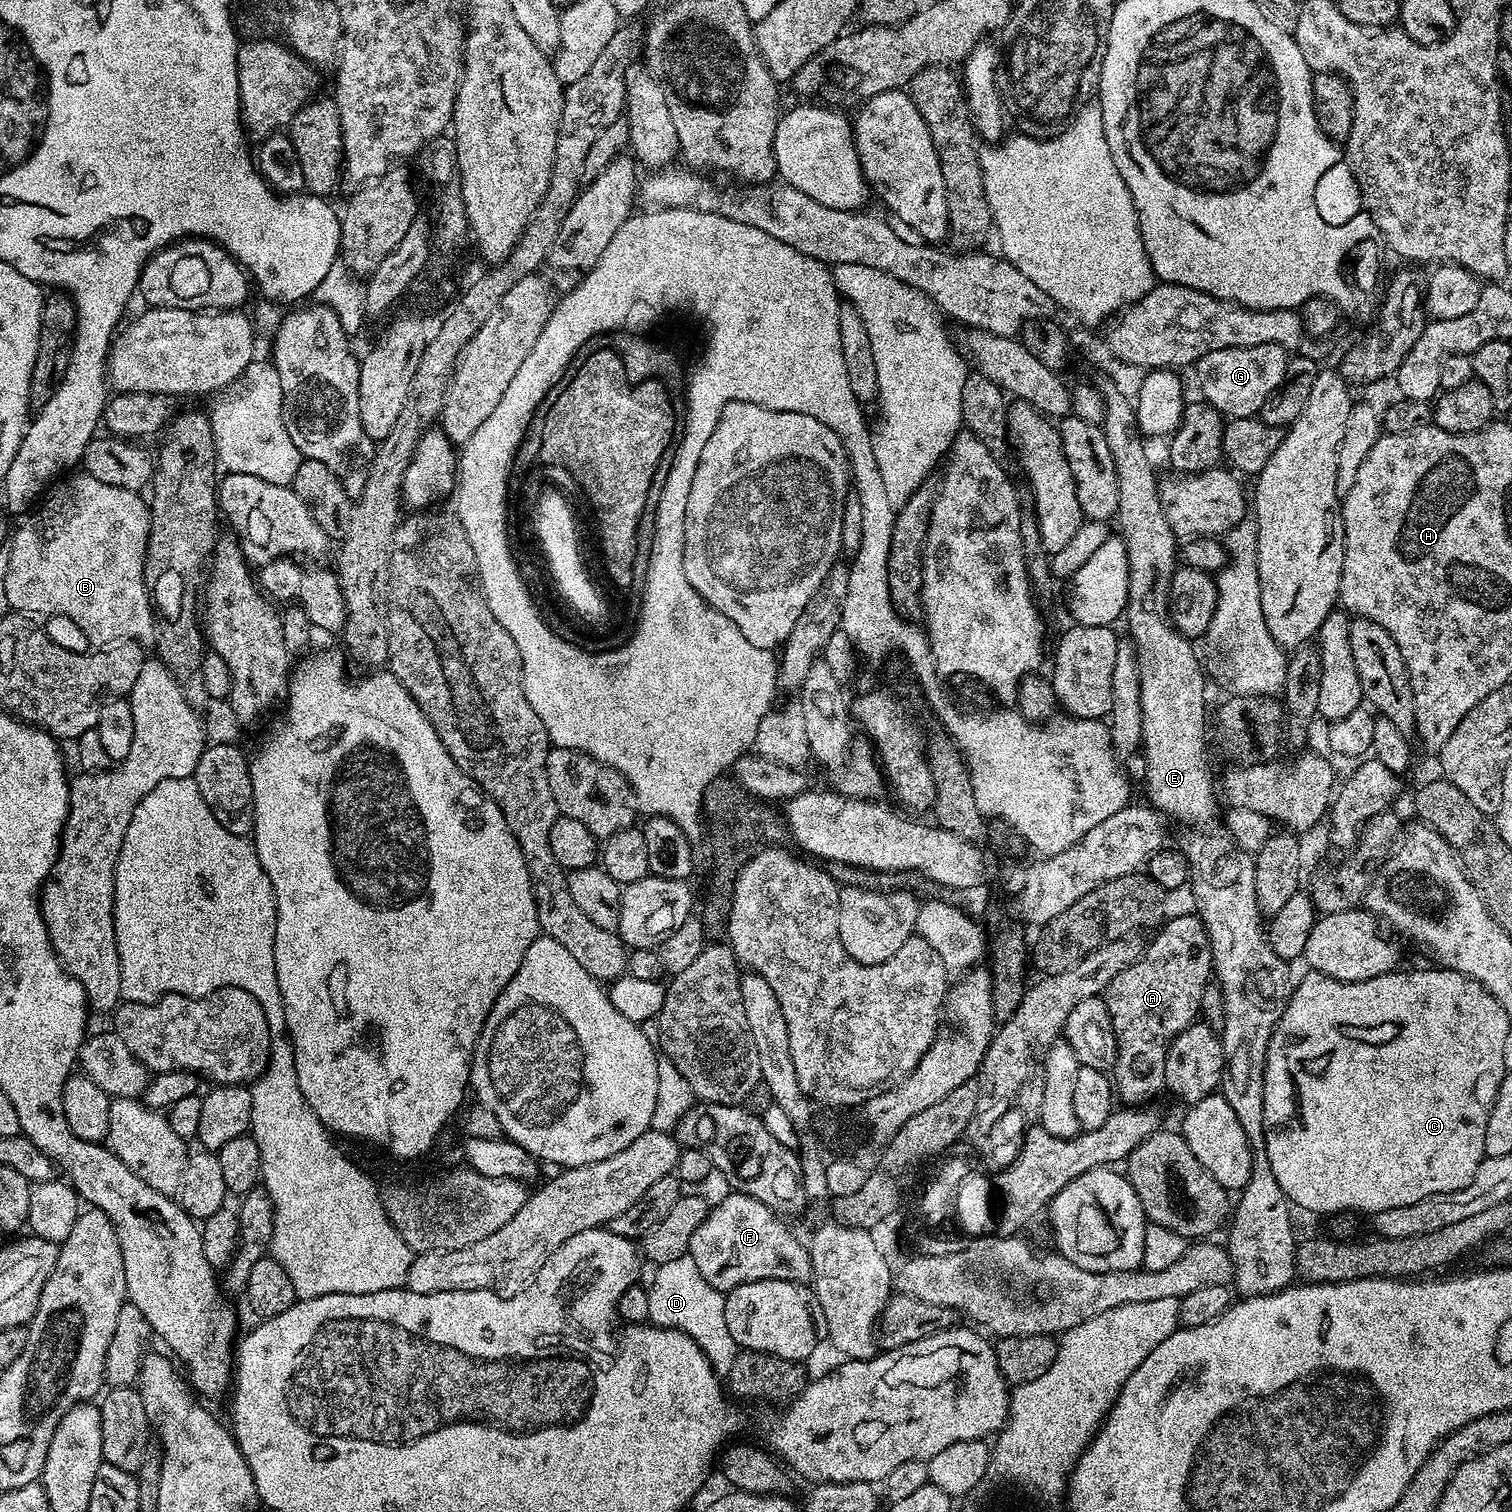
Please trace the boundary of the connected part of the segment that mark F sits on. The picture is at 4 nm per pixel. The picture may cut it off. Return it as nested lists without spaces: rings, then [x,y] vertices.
[[[735,1190],[727,1194],[709,1207],[702,1226],[690,1238],[686,1254],[694,1258],[702,1278],[725,1294],[731,1288],[759,1280],[811,1281],[812,1263],[807,1247],[800,1245],[799,1238],[783,1224],[785,1221],[752,1196]]]

